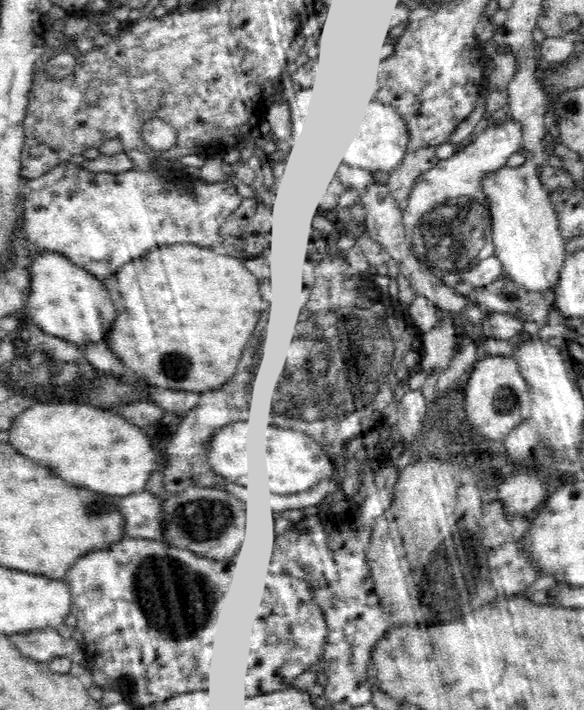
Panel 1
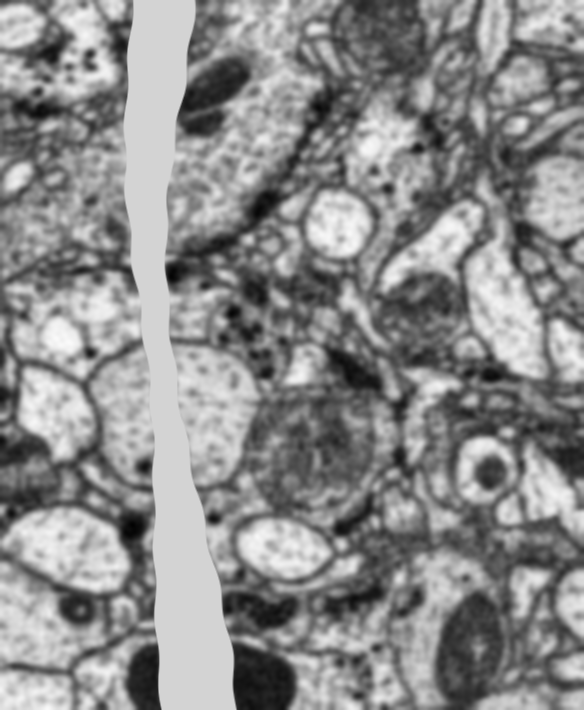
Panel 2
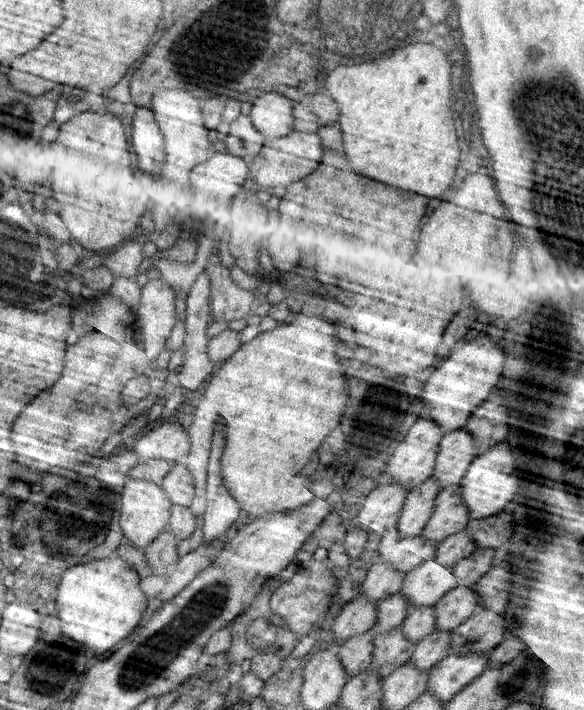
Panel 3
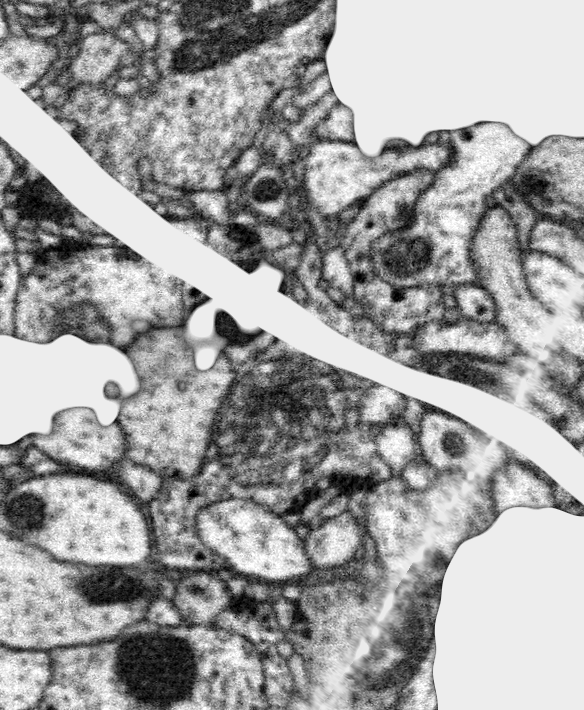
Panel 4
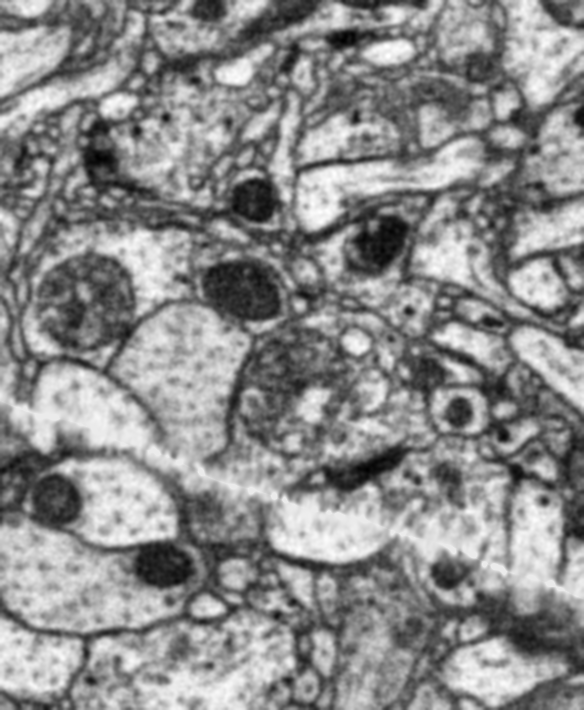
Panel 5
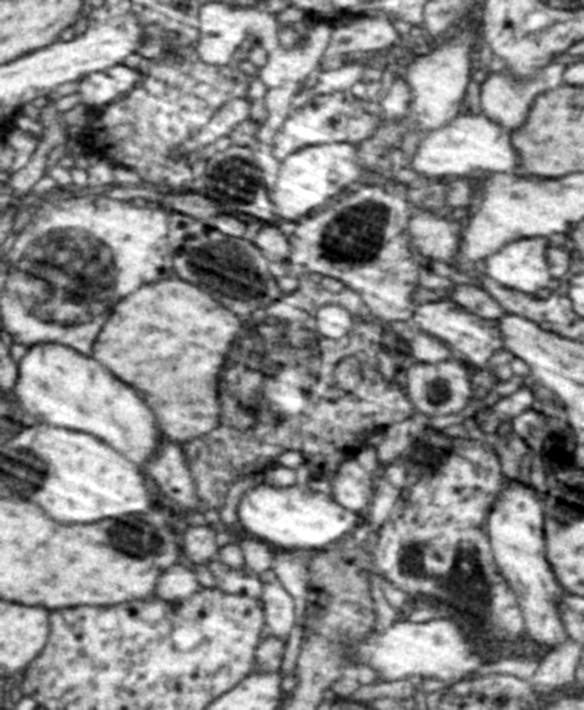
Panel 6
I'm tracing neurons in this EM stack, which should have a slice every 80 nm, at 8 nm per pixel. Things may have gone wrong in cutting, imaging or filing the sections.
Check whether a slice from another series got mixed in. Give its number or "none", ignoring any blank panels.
3

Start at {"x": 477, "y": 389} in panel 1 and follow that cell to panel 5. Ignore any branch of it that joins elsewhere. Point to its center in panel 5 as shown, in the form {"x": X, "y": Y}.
{"x": 464, "y": 410}

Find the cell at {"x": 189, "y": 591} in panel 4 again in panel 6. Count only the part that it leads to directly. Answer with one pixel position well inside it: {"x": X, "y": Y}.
{"x": 199, "y": 546}

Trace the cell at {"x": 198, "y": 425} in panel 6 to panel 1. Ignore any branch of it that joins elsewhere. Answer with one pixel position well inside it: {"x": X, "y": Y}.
{"x": 189, "y": 313}

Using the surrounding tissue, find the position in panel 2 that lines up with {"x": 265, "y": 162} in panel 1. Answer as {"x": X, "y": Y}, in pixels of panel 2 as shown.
{"x": 264, "y": 256}

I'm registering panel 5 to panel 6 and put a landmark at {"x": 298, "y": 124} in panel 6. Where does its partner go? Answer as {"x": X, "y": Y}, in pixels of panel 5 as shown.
{"x": 316, "y": 143}

